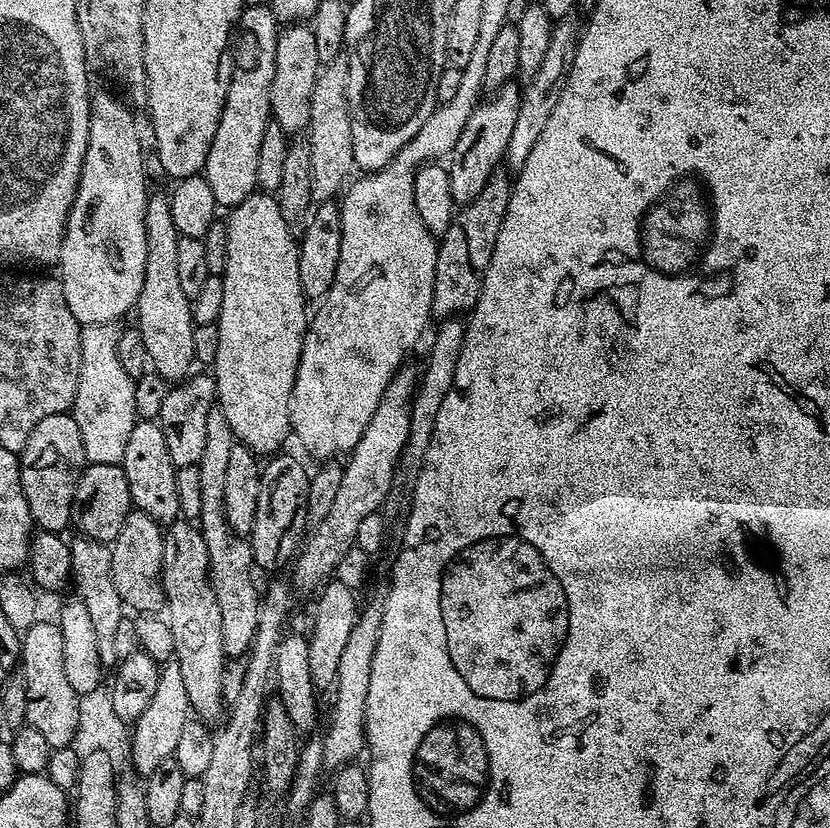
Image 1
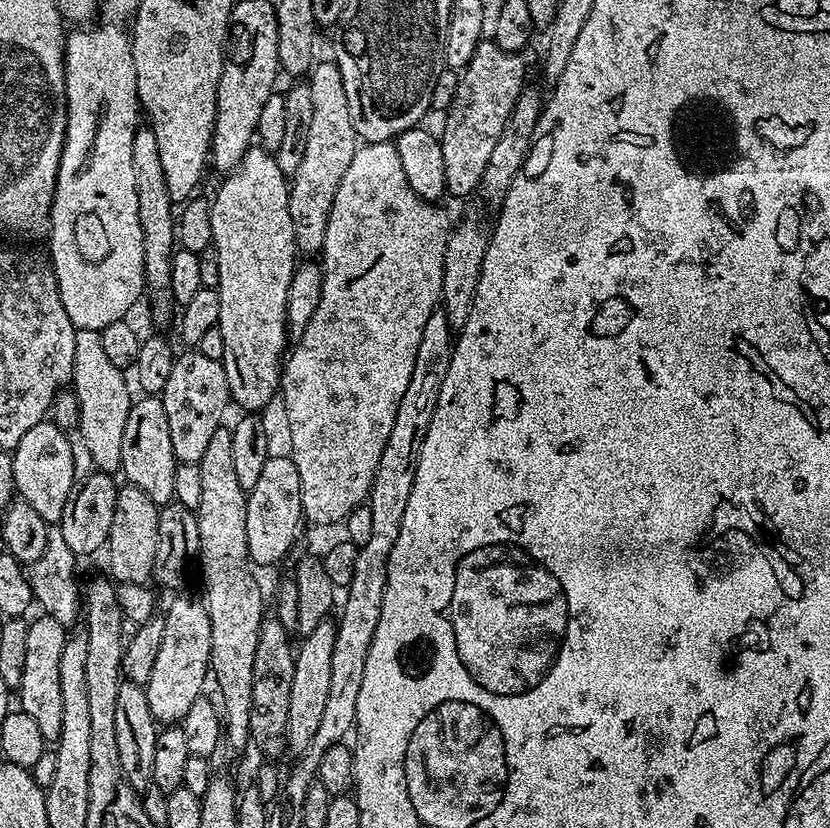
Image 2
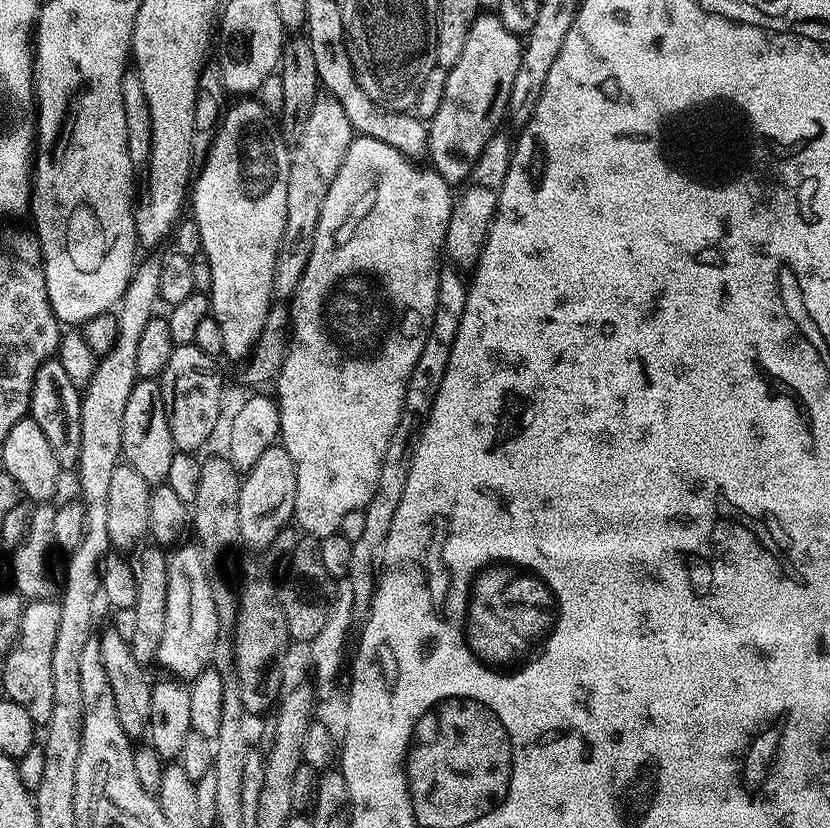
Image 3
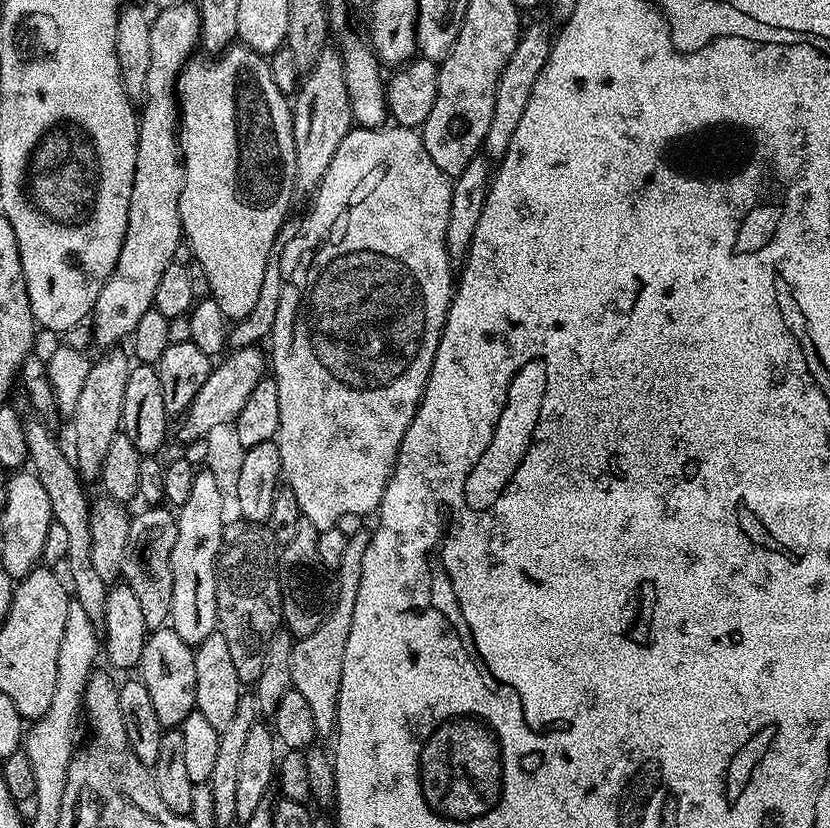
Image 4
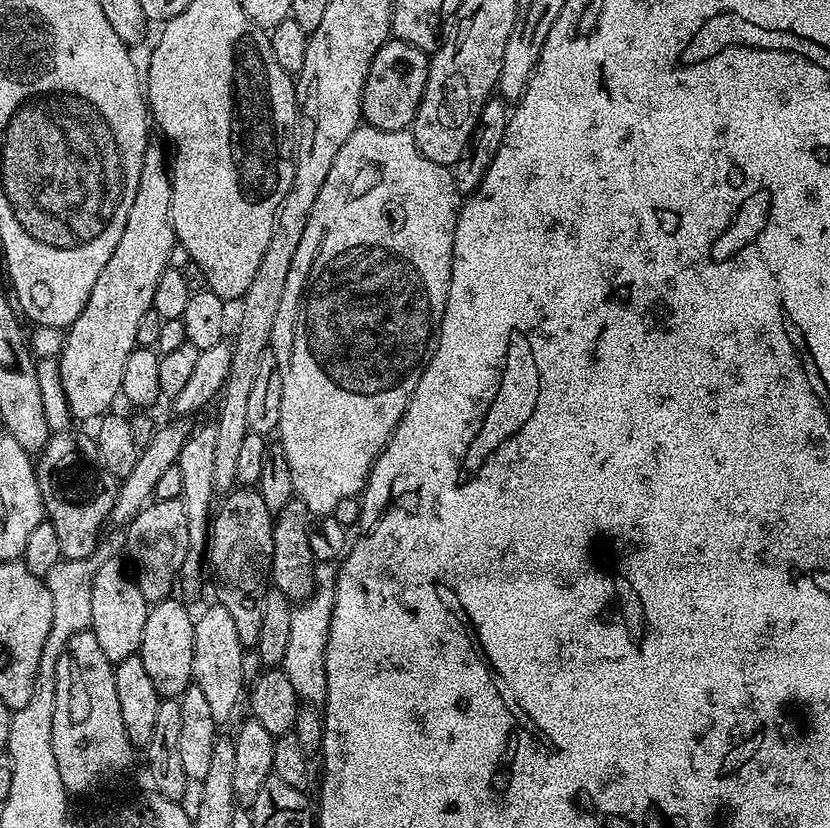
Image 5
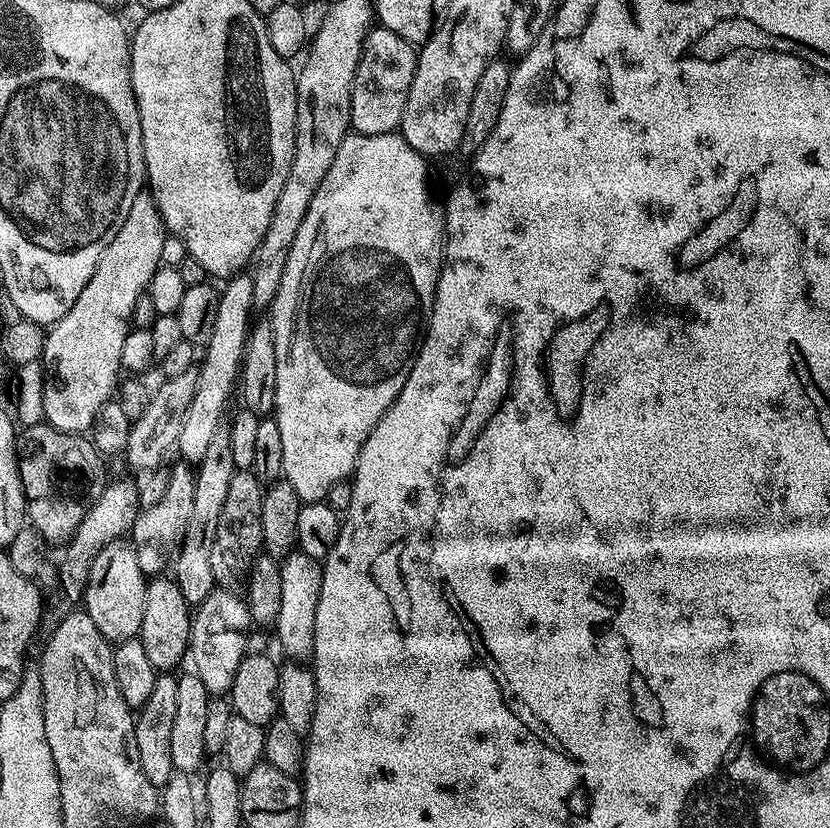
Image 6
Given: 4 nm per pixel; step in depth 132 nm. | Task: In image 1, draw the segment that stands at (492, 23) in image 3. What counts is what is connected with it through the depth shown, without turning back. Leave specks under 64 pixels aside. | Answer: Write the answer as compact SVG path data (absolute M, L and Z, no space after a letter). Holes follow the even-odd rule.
M506 83L495 94L481 99L474 114L470 114L470 122L466 122L466 127L450 153L452 164L447 165L450 174L450 194L458 206L474 202L482 186L486 186L490 174L497 172L502 161L507 157L510 133L514 131L514 125L518 119L521 91L519 83Z

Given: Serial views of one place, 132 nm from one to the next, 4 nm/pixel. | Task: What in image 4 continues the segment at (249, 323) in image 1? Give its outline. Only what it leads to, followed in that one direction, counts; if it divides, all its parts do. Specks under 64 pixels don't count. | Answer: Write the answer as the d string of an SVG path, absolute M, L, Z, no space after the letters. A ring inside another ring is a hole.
M239 42L233 43L219 55L213 55L208 60L193 58L185 64L180 72L177 84L178 103L180 106L180 149L184 151L184 185L180 199L180 227L183 239L192 248L192 258L195 263L206 270L206 278L210 282L211 299L222 306L222 314L226 314L229 321L235 322L246 318L254 305L258 303L258 293L262 290L262 282L266 270L270 267L268 255L273 255L277 247L276 235L280 233L281 226L286 222L284 216L292 204L294 189L296 187L296 151L294 150L294 134L292 133L292 110L289 97L278 90L274 82L272 65L267 55L261 54Z

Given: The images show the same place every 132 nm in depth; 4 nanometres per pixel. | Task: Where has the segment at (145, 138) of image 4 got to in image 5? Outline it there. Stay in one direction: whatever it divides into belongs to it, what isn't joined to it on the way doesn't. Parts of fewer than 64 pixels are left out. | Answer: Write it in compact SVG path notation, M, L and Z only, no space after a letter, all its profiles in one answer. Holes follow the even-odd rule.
M149 142L146 154L142 158L142 174L138 178L138 194L134 194L134 206L130 206L130 218L126 218L126 230L122 230L122 238L118 238L118 246L114 246L114 254L110 254L110 262L102 266L102 274L98 274L98 282L94 282L94 290L90 290L90 298L86 298L86 306L82 306L82 314L73 324L69 324L64 338L64 349L58 358L62 390L66 390L68 409L77 421L92 420L105 415L113 407L112 404L121 395L122 374L126 374L126 358L138 346L138 322L142 322L142 314L152 311L154 289L158 287L158 278L167 270L170 250L178 243L176 231L172 225L172 178L170 164L164 160L163 143Z

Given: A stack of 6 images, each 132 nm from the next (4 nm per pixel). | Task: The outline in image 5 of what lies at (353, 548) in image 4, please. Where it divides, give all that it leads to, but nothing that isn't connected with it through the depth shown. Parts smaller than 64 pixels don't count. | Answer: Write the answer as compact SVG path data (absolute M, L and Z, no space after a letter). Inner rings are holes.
M317 563L312 596L297 603L290 614L290 638L286 641L286 658L282 667L297 696L308 706L323 705L326 698L326 642L330 634L330 618L334 614L337 573L335 563Z

